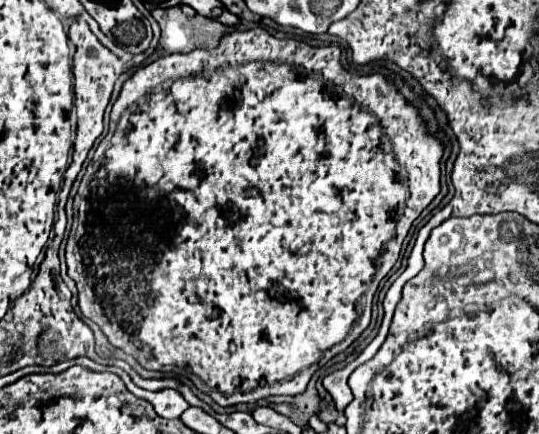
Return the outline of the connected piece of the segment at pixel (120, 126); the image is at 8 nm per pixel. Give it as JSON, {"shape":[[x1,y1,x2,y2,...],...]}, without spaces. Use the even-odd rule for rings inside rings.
{"shape":[[254,28,246,32,236,30,224,36,214,50,194,50,190,54,158,58,156,62,138,68,124,82,122,92,112,106,110,130,98,144,94,158,80,180,76,194,78,216,66,244,66,262,68,276,78,288,82,314,102,328,112,346,132,354,144,368,188,376,200,392,204,392,206,386,214,386,214,390,206,390,204,394,220,406,258,402,272,395,302,394,318,368,318,360,322,358,324,366,332,356,346,350,369,326,373,298,382,276,390,272,390,266,398,260,412,222,440,192,440,156,442,144,426,132,416,108,406,104,384,76,348,74,340,66,340,50,336,46,314,48,292,38,278,40,264,28],[386,252,396,252,396,258,388,258],[366,292,370,292,368,300,362,300],[234,390,248,392,242,392,244,396,232,396]]}

